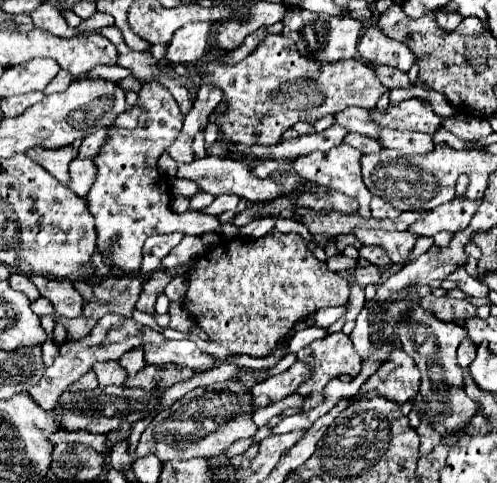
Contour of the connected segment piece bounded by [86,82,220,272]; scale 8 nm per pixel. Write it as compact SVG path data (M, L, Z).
M146 82L138 92L138 106L146 108L146 112L140 116L134 130L110 130L110 140L96 156L96 182L86 196L88 210L96 218L98 248L102 252L112 252L114 264L124 272L138 272L142 262L142 246L152 234L168 234L178 230L182 234L202 236L204 232L214 232L220 228L216 216L196 210L176 214L170 208L170 188L158 170L158 158L180 134L184 114L168 88L160 82Z

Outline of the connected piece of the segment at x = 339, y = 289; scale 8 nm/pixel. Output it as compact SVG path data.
M278 230L268 232L262 238L236 238L228 240L228 252L212 248L188 270L188 292L184 306L196 320L196 324L214 340L220 340L232 354L248 356L268 356L276 350L278 342L294 328L296 322L308 318L318 308L324 306L344 306L350 296L348 282L338 274L328 270L326 262L318 260L306 246L300 234L282 234Z

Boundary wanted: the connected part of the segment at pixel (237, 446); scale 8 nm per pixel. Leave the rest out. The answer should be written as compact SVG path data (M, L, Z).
M253 438L240 439L224 452L224 456L230 459L236 455L241 455L249 448L252 442Z

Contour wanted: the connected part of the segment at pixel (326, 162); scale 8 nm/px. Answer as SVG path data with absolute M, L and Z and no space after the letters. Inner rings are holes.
M340 144L338 148L332 148L330 152L312 152L310 156L300 156L298 160L294 160L294 168L310 182L328 186L332 190L340 190L346 196L352 196L358 200L358 214L364 218L370 218L370 200L372 200L372 192L364 186L362 182L362 174L360 174L360 152L348 144Z

